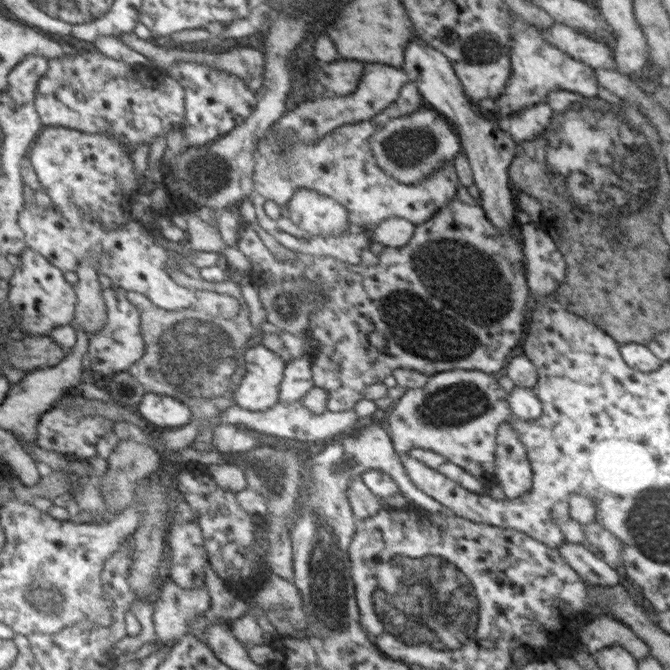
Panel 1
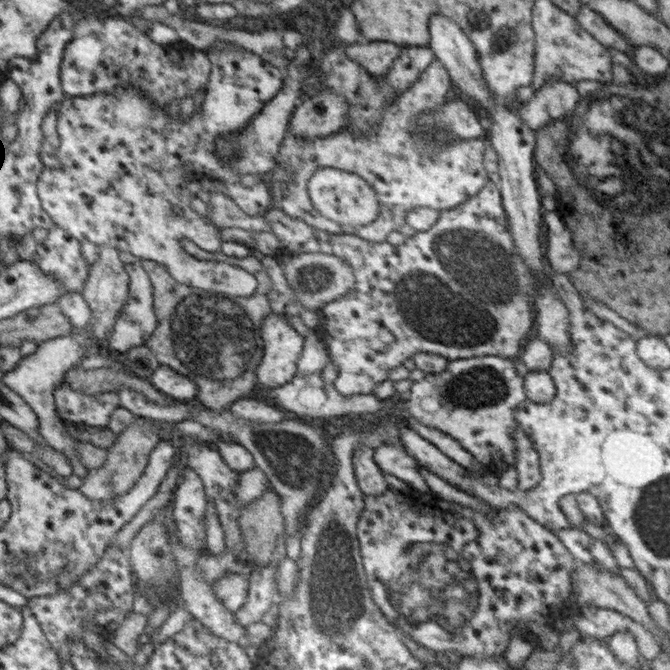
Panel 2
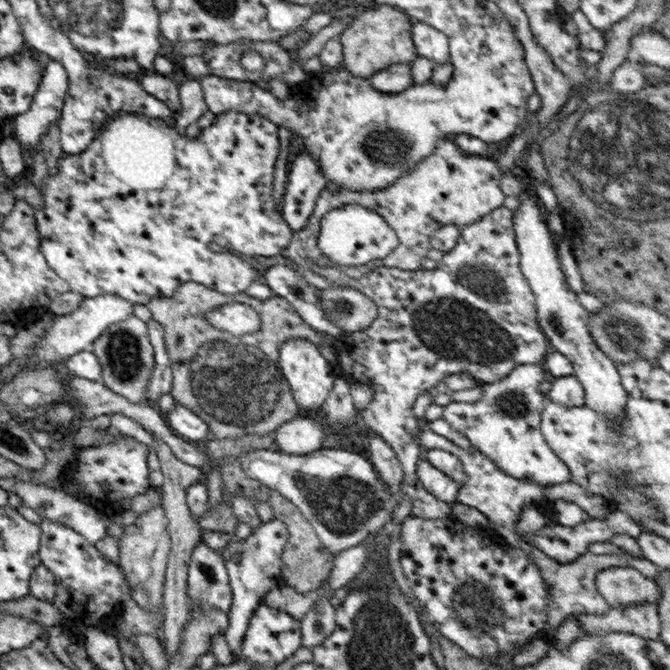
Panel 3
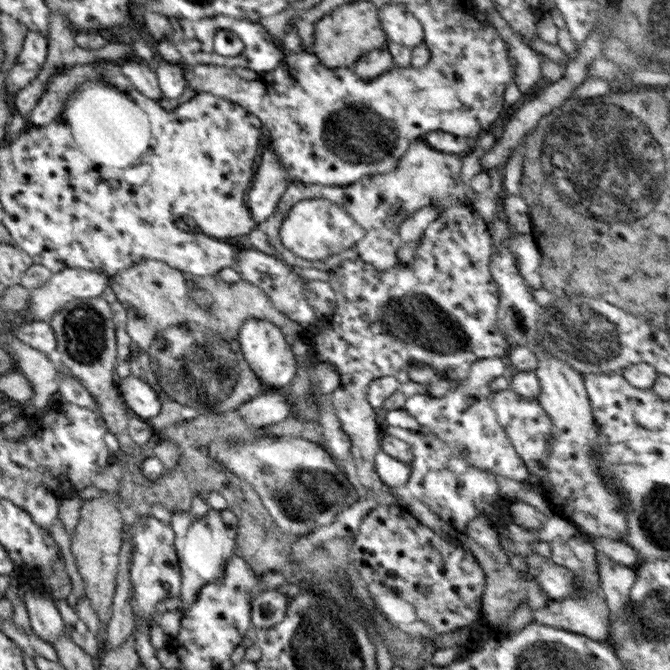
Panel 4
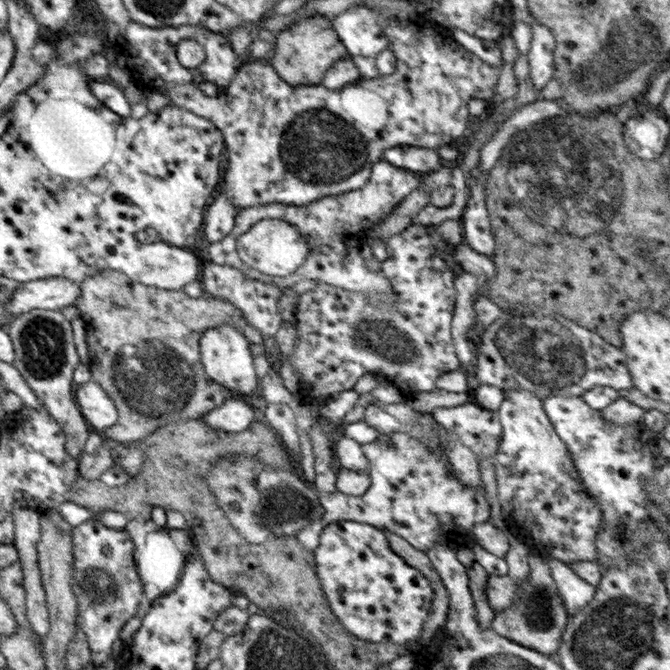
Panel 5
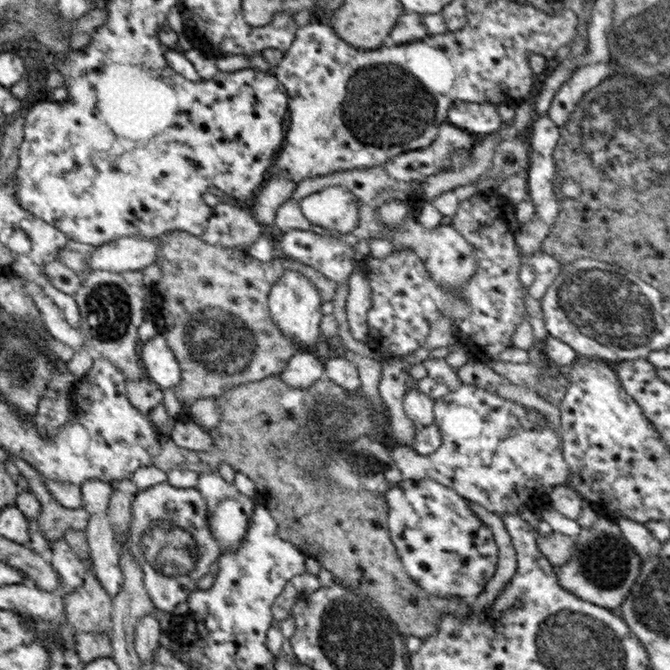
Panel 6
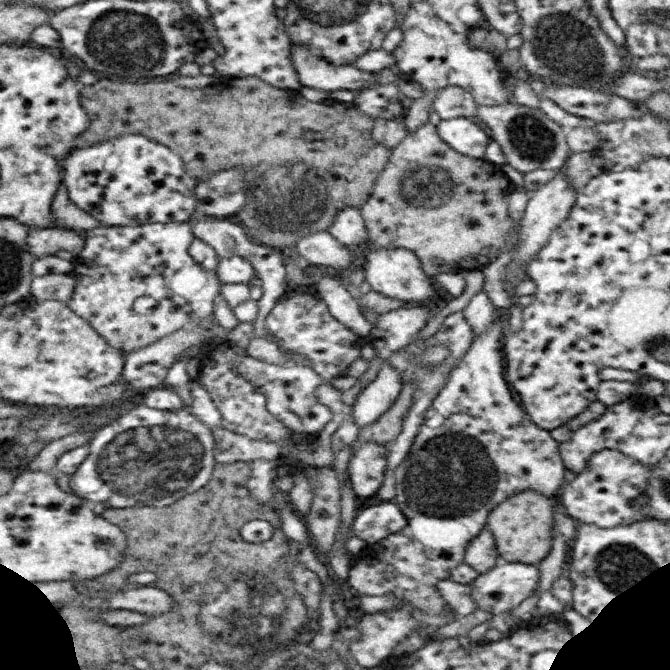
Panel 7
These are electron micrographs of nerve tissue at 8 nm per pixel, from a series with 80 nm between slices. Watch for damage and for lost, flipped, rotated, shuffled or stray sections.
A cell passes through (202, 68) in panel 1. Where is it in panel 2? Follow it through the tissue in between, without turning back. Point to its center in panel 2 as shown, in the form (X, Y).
(127, 176)

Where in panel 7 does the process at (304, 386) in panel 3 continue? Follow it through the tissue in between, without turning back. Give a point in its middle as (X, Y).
(394, 272)

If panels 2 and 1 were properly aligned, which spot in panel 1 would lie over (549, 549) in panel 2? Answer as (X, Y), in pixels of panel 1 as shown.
(541, 560)

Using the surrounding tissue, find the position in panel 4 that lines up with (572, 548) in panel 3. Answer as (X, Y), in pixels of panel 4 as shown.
(523, 547)

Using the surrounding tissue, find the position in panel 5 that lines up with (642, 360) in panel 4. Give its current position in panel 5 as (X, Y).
(602, 378)

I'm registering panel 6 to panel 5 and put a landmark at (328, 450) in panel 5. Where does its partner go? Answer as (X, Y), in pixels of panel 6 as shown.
(396, 410)

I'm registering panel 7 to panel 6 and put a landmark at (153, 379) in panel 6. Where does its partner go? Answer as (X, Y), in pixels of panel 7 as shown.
(453, 117)

